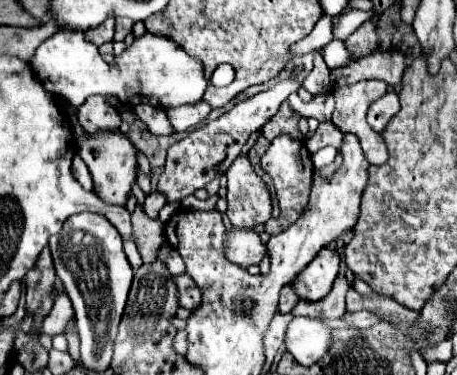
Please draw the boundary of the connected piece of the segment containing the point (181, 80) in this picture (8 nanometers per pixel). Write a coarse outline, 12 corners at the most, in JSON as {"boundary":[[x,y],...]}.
{"boundary":[[55,32],[31,68],[79,108],[199,102],[203,62],[175,40],[137,36],[113,64],[83,32]]}

